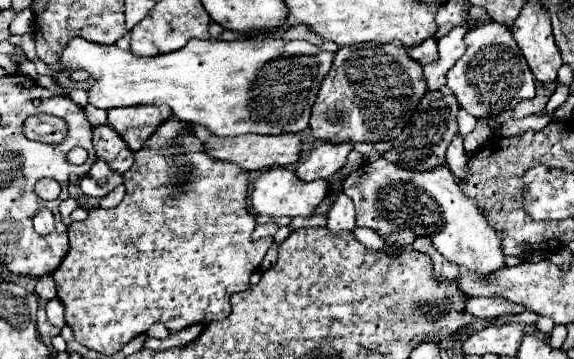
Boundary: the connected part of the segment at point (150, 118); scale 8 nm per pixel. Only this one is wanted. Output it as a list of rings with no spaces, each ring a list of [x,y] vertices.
[[[130,106],[108,110],[108,124],[120,134],[120,138],[132,148],[140,150],[150,134],[158,130],[172,116],[170,108],[150,108],[150,106]]]

